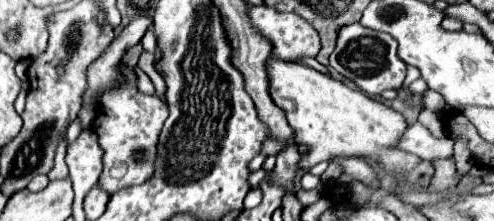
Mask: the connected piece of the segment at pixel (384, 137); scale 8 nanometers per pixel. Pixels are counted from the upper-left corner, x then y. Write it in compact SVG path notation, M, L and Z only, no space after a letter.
M273 60L273 64L267 64L267 72L273 102L285 110L287 122L295 130L295 142L307 146L307 152L297 162L299 170L307 172L315 164L335 156L359 156L377 162L391 176L403 176L421 162L419 156L397 148L407 130L405 118L397 110L303 64Z

